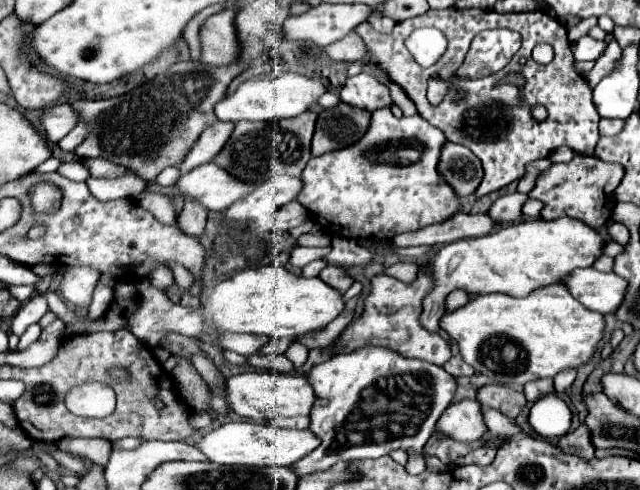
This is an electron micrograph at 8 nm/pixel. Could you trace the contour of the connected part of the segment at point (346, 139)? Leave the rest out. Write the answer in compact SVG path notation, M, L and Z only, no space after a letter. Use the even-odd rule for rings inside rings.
M345 103L325 109L317 119L317 129L311 143L311 155L319 157L327 151L343 149L361 139L369 129L371 113L349 107Z

